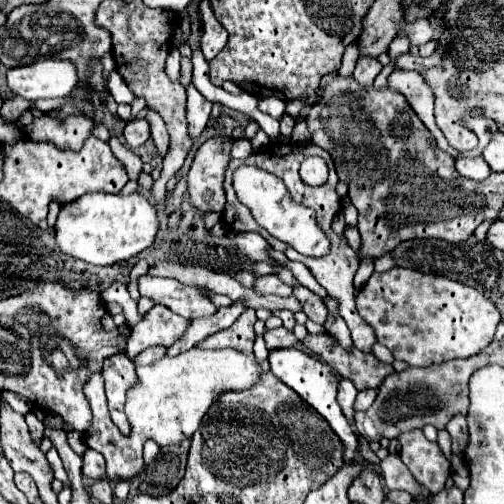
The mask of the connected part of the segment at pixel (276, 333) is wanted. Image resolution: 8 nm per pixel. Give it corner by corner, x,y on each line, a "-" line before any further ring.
283,326
275,330
265,330
263,338
267,342
267,348
289,348
297,344
297,338
293,336
293,332
287,332

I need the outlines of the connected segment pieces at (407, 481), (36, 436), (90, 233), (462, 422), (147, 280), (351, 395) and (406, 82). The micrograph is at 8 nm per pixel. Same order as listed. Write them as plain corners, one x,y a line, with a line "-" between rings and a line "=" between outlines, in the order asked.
389,454
381,462
381,476
389,490
405,490
409,494
421,494
421,496
429,494
425,488
419,488
419,484
415,484
415,478
407,470
399,454
=
31,412
25,416
25,420
27,420
27,426
29,426
29,432
31,432
33,442
35,442
35,444
39,444
39,442
41,442
41,438
43,438
43,432
45,432
43,422
41,422
35,414
31,414
=
85,194
77,198
75,202
63,204
59,218
55,222
55,242
61,248
63,254
71,258
85,260
95,266
107,266
115,262
125,262
133,256
137,256
141,250
149,248
155,240
157,234
157,210
155,206
143,198
141,194
129,194
129,196
119,196
119,194
=
455,414
447,424
446,430
452,438
451,451
457,456
463,456
463,450
468,442
467,418
461,414
=
145,274
137,280
137,288
141,296
147,296
157,304
165,304
175,314
185,316
189,320
209,316
211,312
217,310
205,294
201,294
191,286
183,286
173,278
159,278
=
341,378
339,390
337,390
337,402
339,402
339,406
341,406
341,410
343,410
343,414
349,420
349,424
351,424
353,430
357,430
355,428
355,408
353,408
355,398
357,398
355,384
351,380
347,380
347,378
=
393,72
393,74
389,76
387,86
405,96
405,100
409,102
409,106
417,112
419,120
421,120
421,122
429,128
429,132
433,134
437,146
439,146
443,152
447,152
449,156
457,158
459,152
449,146
447,138
443,136
443,132
439,130
439,126
435,124
435,118
433,118
433,96
431,96
431,90
427,88
425,80
423,80
417,72

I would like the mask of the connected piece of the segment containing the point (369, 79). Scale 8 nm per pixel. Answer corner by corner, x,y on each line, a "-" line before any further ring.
361,56
357,60
357,66
355,66
355,72
353,72
353,78
361,84
361,86
371,86
375,76
381,72
381,62
375,60
375,58
367,58
367,56

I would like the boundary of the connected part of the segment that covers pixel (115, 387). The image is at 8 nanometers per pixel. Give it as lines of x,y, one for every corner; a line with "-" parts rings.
125,354
109,356
103,362
103,378
105,378
105,394
113,422
121,432
129,432
129,424
123,414
123,402
127,388
135,384
135,366

